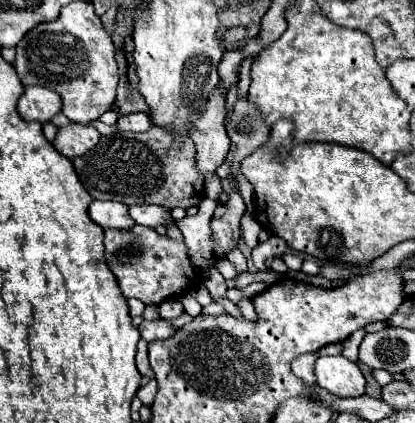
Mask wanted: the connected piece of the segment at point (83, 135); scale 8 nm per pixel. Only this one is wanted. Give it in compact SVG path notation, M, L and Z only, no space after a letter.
M70 123L62 127L54 139L54 147L60 155L74 159L90 151L100 139L100 133L92 125L82 123Z

